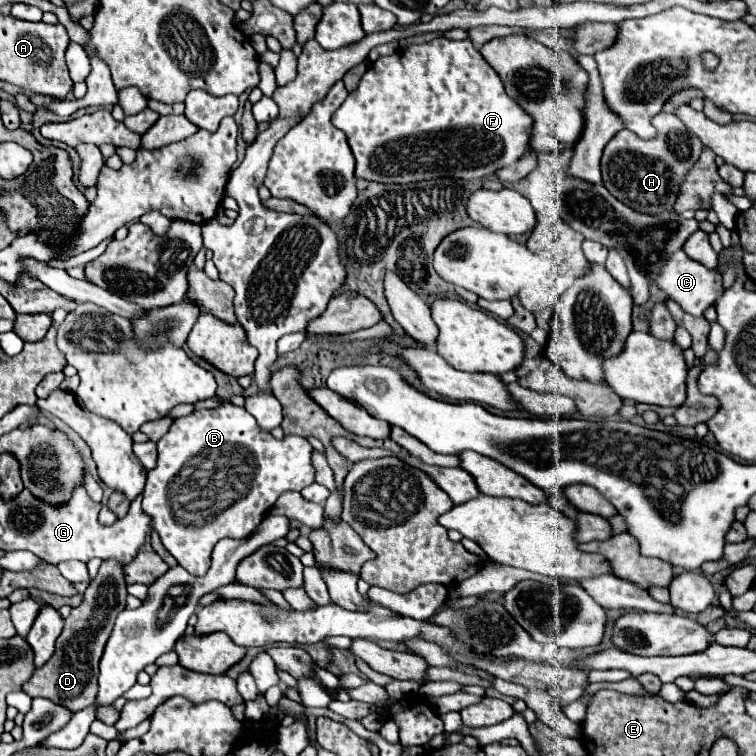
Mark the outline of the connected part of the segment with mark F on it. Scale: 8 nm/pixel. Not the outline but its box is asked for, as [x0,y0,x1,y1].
[331,37,531,183]

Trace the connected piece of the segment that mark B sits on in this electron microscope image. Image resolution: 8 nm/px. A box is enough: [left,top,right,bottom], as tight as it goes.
[143,403,315,575]

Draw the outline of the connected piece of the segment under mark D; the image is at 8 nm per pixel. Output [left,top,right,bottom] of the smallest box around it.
[23,559,127,713]

